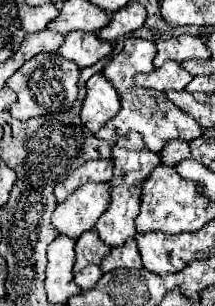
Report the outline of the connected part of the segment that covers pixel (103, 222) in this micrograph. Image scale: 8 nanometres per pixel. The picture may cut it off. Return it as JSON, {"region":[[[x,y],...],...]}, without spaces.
{"region":[[[137,132],[121,136],[113,146],[111,204],[95,224],[95,230],[99,232],[101,242],[105,242],[107,246],[123,246],[135,234],[135,218],[139,214],[139,204],[141,204],[141,180],[145,180],[145,176],[149,176],[157,164],[161,164],[159,154],[149,152]]]}

